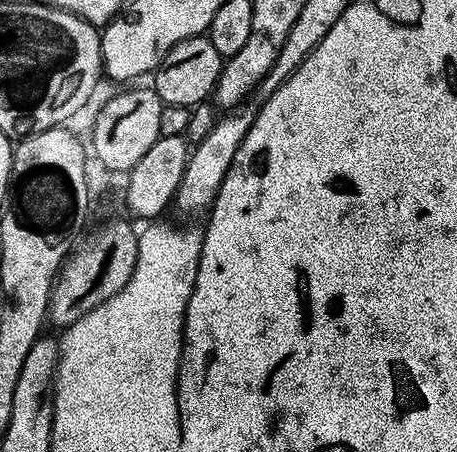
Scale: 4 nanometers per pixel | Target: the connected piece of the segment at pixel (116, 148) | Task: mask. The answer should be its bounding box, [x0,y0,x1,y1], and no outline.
[91,86,164,173]

